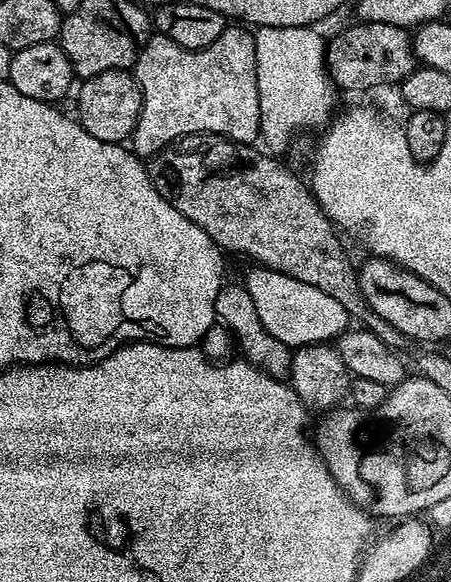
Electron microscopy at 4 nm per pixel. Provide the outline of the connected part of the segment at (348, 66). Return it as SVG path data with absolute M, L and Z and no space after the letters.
M359 21L343 34L329 39L326 47L326 70L339 91L370 90L381 82L401 84L416 67L411 35L401 26L383 22Z

